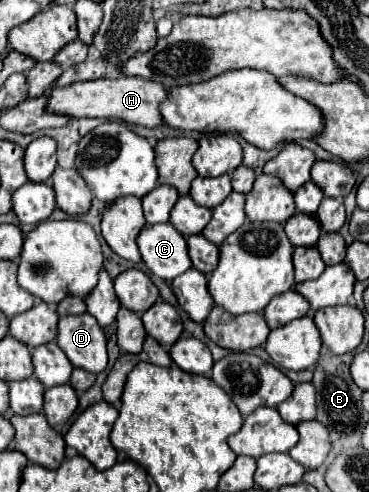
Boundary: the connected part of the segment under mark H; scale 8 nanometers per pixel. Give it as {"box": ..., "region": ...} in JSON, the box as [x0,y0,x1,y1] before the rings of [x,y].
{"box":[48,75,166,129],"region":[[[120,75],[118,79],[94,79],[72,83],[70,87],[54,87],[48,97],[48,107],[54,113],[66,113],[70,117],[100,117],[100,119],[116,119],[128,125],[142,125],[148,129],[156,129],[164,125],[162,115],[158,113],[158,105],[166,99],[166,87],[154,81]]]}

